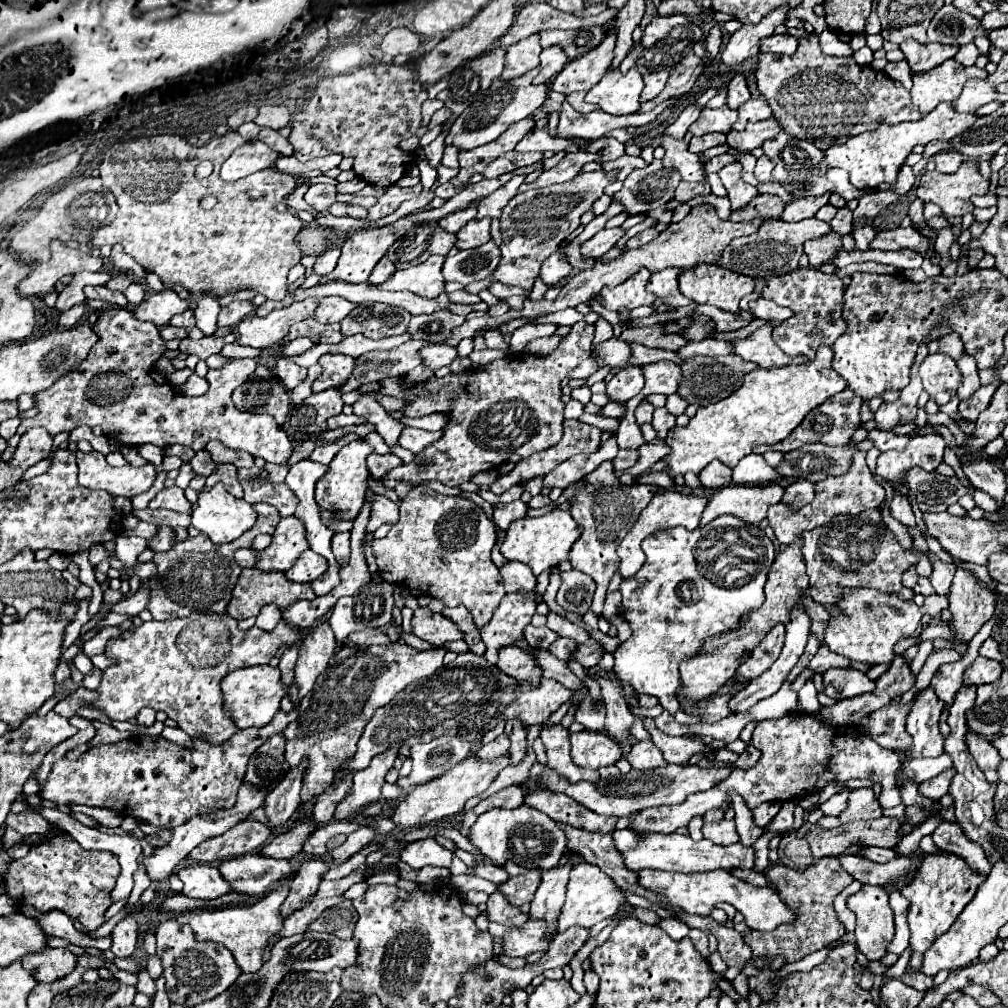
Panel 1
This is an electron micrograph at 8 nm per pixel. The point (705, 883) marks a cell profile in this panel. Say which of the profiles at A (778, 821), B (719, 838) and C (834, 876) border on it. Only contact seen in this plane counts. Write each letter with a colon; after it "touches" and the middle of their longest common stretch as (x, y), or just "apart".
A: apart
B: apart
C: touches (788, 908)

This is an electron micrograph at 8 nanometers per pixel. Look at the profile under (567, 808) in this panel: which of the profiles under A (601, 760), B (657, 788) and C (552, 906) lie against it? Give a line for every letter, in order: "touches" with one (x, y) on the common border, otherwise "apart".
A: apart
B: touches (574, 800)
C: apart

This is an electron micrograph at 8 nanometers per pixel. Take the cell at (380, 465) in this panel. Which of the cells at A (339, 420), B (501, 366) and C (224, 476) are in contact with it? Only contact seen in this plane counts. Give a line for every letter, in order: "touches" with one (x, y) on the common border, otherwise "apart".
A: apart
B: touches (392, 469)
C: apart

